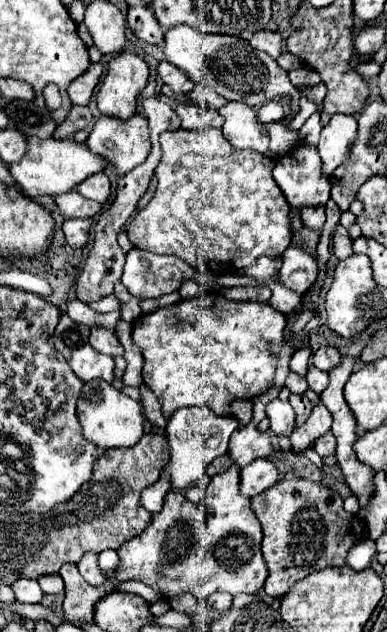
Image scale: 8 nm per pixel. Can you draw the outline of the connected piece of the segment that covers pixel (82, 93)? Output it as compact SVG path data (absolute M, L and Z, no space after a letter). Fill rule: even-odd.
M91 63L89 69L69 85L69 89L67 89L69 99L75 105L87 105L91 95L93 95L93 89L101 80L103 72L104 68L101 64Z

